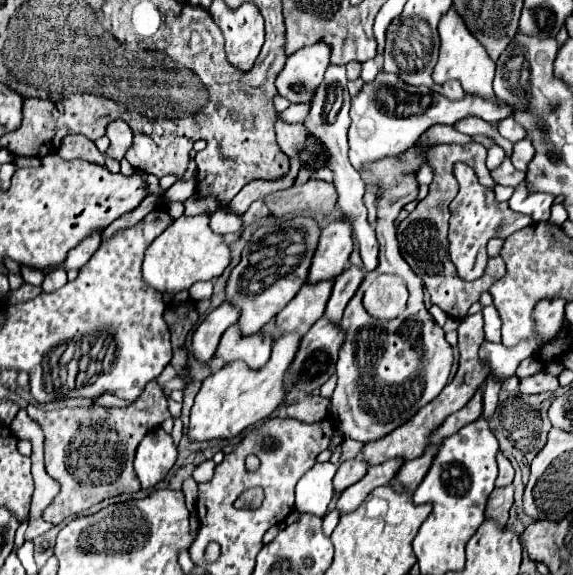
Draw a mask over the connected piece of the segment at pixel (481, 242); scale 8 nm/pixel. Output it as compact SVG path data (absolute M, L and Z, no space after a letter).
M457 162L453 170L459 180L459 194L449 205L451 218L448 252L463 280L477 280L483 276L485 266L487 266L487 242L491 238L507 238L513 232L529 226L533 220L529 220L529 216L521 216L519 212L513 212L507 202L497 202L493 190L491 190L491 204L487 204L487 188L479 184L473 168L469 168L467 164Z

